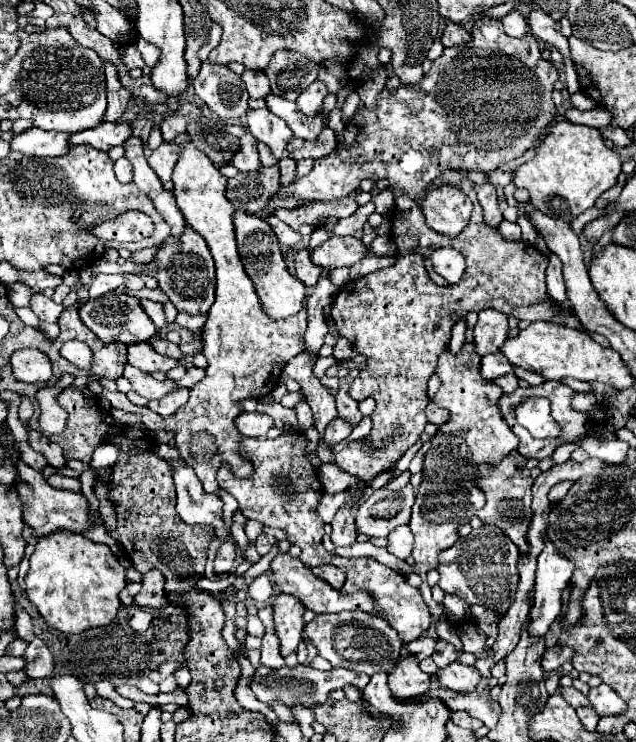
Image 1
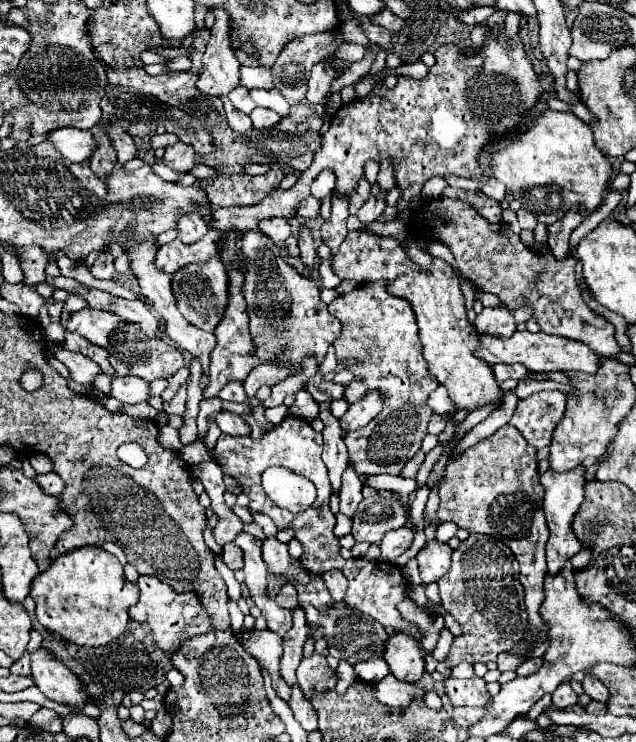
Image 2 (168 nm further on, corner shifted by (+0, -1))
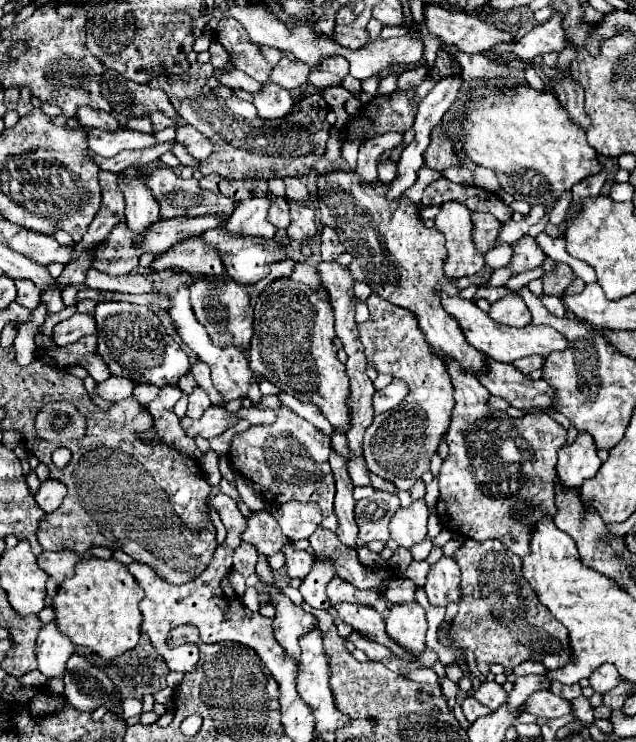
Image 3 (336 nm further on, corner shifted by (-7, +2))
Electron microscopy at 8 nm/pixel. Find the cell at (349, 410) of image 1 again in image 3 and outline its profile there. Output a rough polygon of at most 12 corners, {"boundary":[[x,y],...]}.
{"boundary":[[274,279],[250,367],[346,431],[348,377],[324,287]]}

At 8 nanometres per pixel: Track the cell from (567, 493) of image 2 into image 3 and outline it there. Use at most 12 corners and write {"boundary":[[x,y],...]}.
{"boundary":[[590,435],[558,451],[558,479],[578,491],[602,461]]}

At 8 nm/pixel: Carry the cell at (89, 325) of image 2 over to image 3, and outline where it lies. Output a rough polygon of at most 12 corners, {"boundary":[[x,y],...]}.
{"boundary":[[74,313],[54,327],[58,347],[96,335],[94,315]]}

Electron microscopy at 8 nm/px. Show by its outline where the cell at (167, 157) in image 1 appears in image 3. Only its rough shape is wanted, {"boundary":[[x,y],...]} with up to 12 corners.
{"boundary":[[192,125],[178,127],[176,141],[196,161],[212,153],[210,143]]}

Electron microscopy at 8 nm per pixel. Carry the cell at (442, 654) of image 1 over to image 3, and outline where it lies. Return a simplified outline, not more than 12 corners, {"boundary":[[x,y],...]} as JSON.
{"boundary":[[498,539],[454,559],[472,599],[448,639],[478,671],[570,661],[568,631]]}

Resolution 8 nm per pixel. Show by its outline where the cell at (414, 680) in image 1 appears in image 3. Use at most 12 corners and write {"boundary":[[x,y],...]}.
{"boundary":[[414,603],[394,605],[386,633],[410,655],[426,649],[426,615]]}

